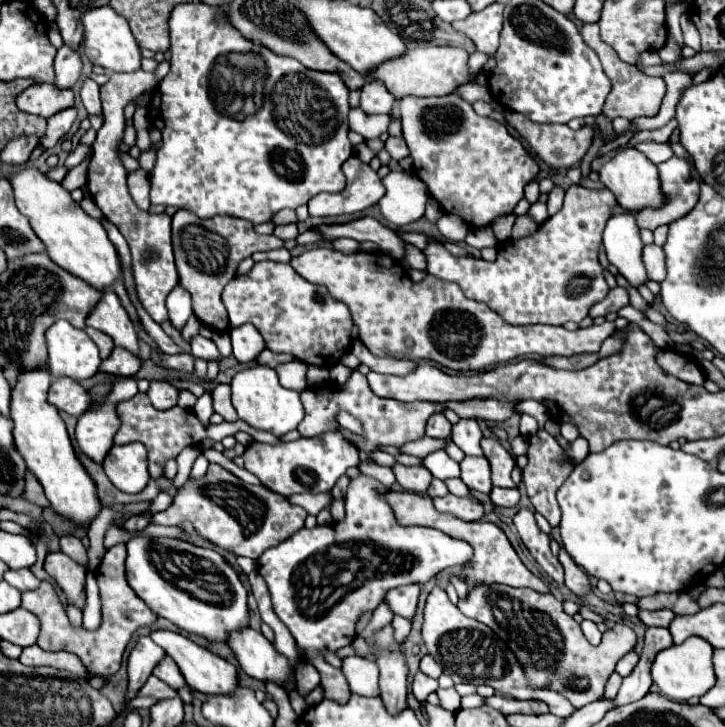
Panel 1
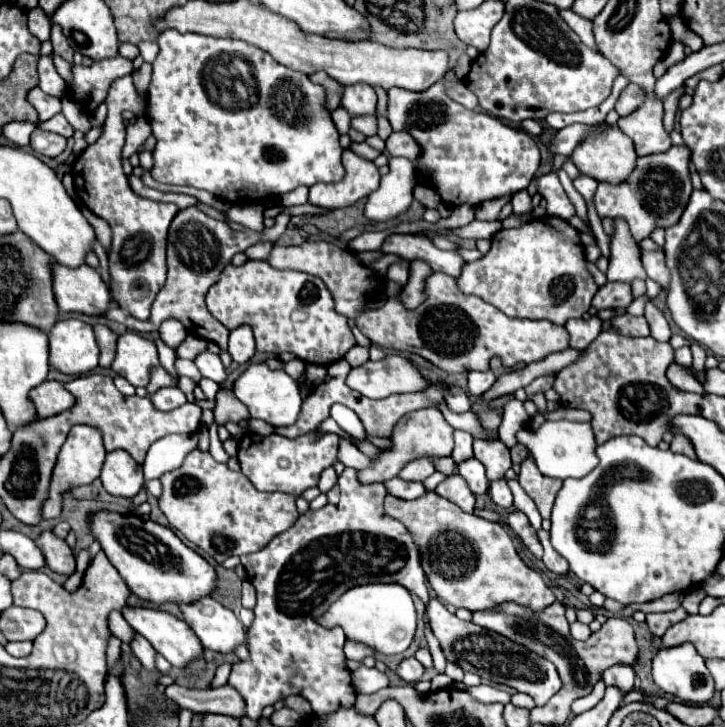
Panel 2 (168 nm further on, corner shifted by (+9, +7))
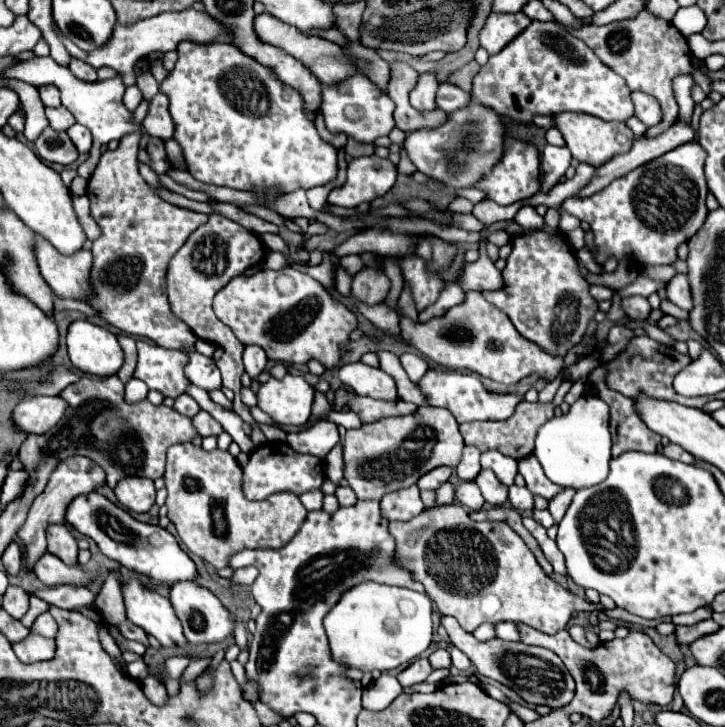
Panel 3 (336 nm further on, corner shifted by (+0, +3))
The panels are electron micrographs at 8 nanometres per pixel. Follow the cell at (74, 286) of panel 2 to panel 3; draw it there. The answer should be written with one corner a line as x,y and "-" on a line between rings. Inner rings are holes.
36,238
34,250
38,270
56,296
88,300
88,268
92,266
90,250
78,250
76,254
64,256
44,238

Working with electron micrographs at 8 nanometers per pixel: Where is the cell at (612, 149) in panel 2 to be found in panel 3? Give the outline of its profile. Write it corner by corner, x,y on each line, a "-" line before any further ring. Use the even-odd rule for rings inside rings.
562,112
554,116
554,128
560,130
560,134
566,140
568,150
572,152
574,158
578,158
580,162
586,162
594,168
598,168
600,164
604,164
608,158
628,152
632,142
634,142
634,134
632,130
624,124
624,122
604,122
596,116
588,116
584,112

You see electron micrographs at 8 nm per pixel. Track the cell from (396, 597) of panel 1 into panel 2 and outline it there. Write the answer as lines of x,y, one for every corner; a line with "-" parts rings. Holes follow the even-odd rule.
363,584
347,590
343,598
331,604
327,614
319,622
327,628
341,626
345,636
355,642
363,642
381,654
399,654
409,648
415,634
415,606
407,588
399,584

